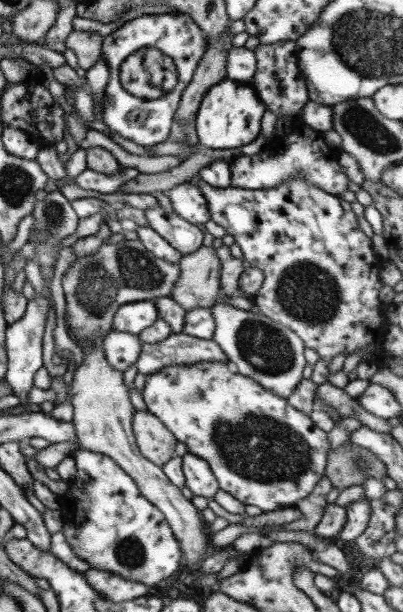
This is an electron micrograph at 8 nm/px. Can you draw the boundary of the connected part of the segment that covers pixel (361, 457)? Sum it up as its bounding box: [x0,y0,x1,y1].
[325,442,387,492]

